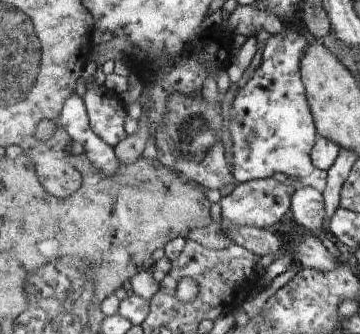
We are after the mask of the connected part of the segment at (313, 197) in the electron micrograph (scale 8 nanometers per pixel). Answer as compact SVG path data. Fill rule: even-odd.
M314 187L298 189L291 202L293 220L306 230L316 231L326 221L326 205L323 193Z

